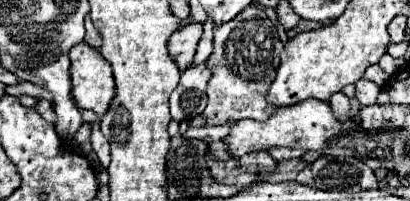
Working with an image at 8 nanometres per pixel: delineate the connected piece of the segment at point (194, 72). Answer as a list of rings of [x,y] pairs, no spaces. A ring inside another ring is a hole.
[[[206,64],[190,66],[182,72],[178,86],[170,94],[170,114],[174,120],[190,120],[204,112],[206,80],[210,80],[210,70],[206,68]]]

